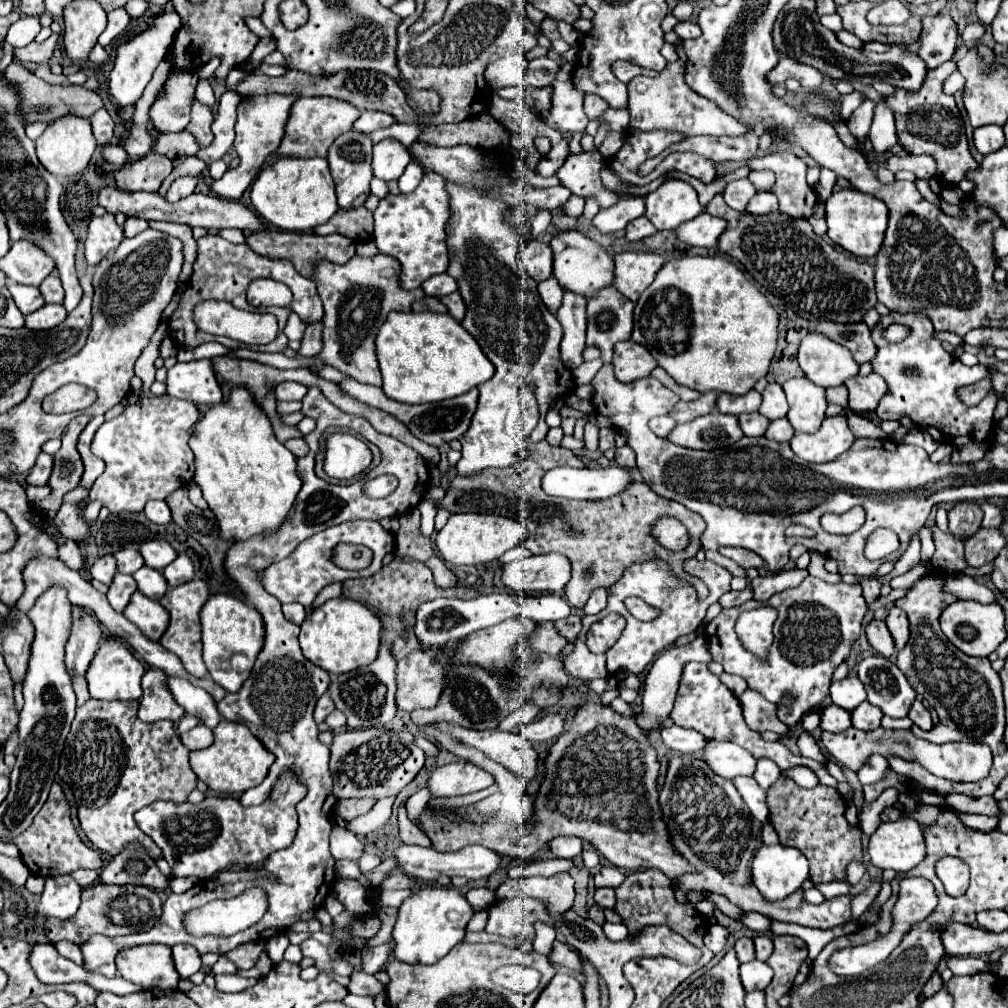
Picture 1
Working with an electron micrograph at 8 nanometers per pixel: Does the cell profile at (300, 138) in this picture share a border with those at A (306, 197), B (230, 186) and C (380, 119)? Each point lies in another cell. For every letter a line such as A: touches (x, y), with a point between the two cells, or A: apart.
A: touches (306, 157)
B: touches (285, 124)
C: touches (356, 119)

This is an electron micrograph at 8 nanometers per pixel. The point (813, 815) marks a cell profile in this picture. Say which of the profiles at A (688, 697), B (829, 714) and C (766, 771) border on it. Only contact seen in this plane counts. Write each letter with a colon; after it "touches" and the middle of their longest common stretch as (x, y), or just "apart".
A: touches (829, 786)
B: apart
C: touches (775, 781)

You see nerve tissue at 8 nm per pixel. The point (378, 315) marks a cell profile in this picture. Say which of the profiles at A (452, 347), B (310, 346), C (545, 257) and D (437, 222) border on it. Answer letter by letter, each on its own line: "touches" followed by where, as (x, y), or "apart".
A: touches (374, 342)
B: touches (321, 339)
C: apart
D: touches (399, 272)

